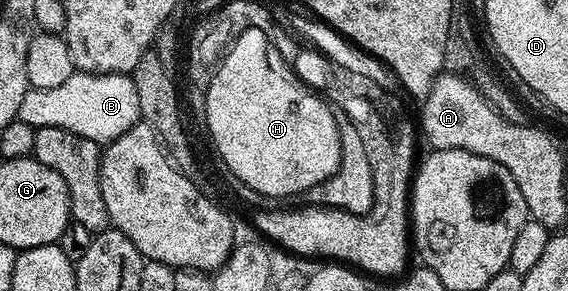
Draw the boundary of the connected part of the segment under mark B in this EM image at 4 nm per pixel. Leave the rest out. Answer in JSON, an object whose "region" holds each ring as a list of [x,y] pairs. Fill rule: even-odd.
{"region":[[[75,70],[64,85],[56,89],[32,89],[24,97],[18,110],[18,118],[35,127],[68,129],[76,137],[88,137],[105,145],[132,129],[140,119],[140,101],[136,98],[136,85],[129,74],[93,75]]]}

